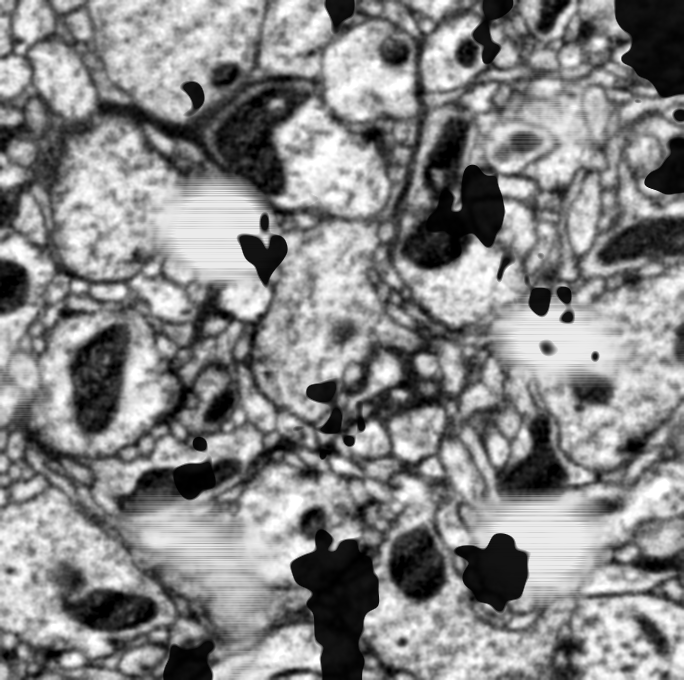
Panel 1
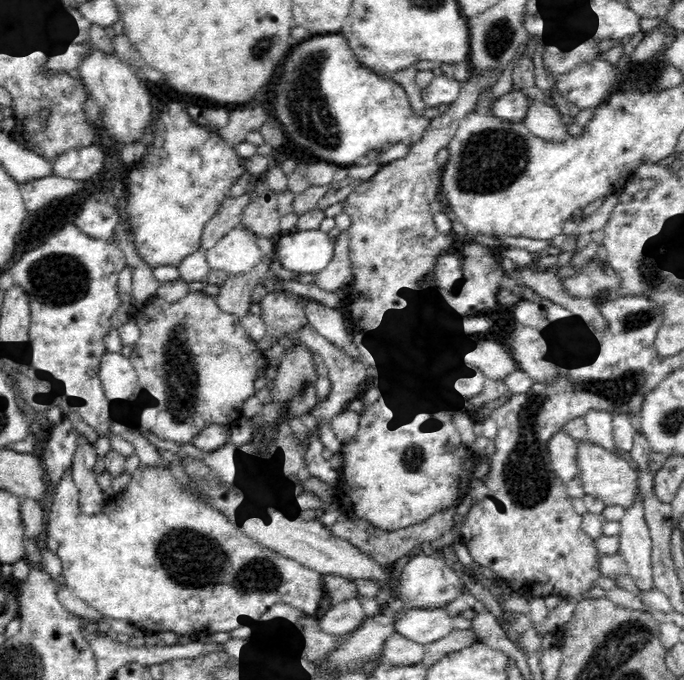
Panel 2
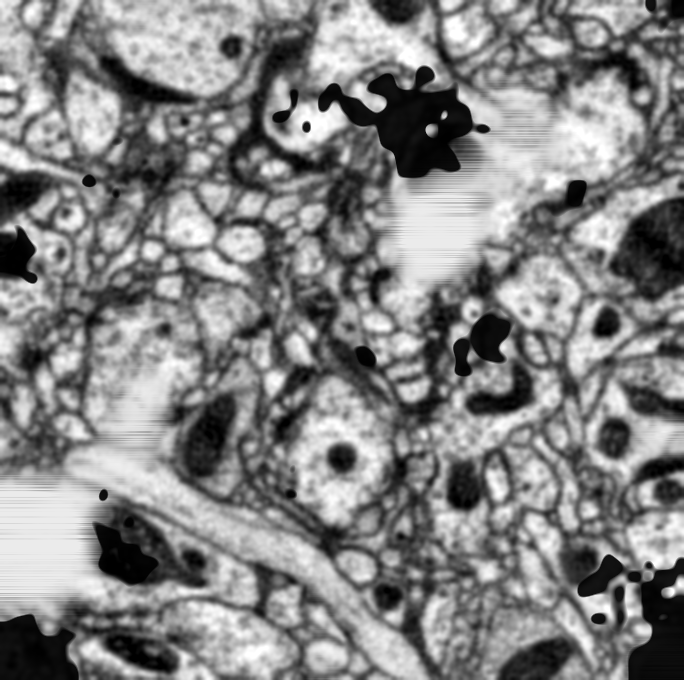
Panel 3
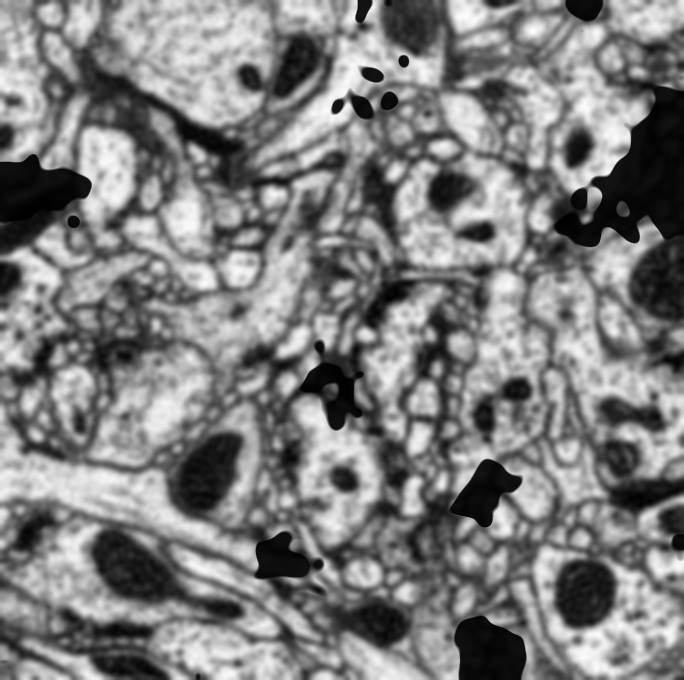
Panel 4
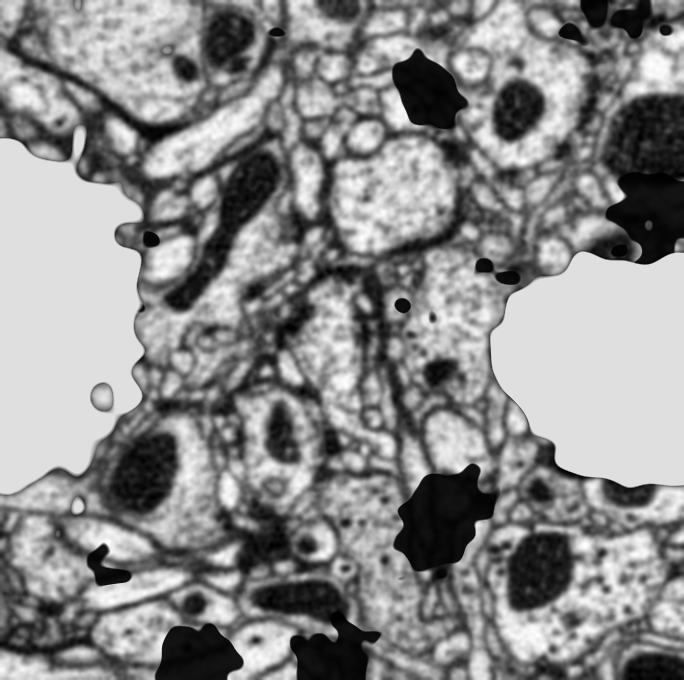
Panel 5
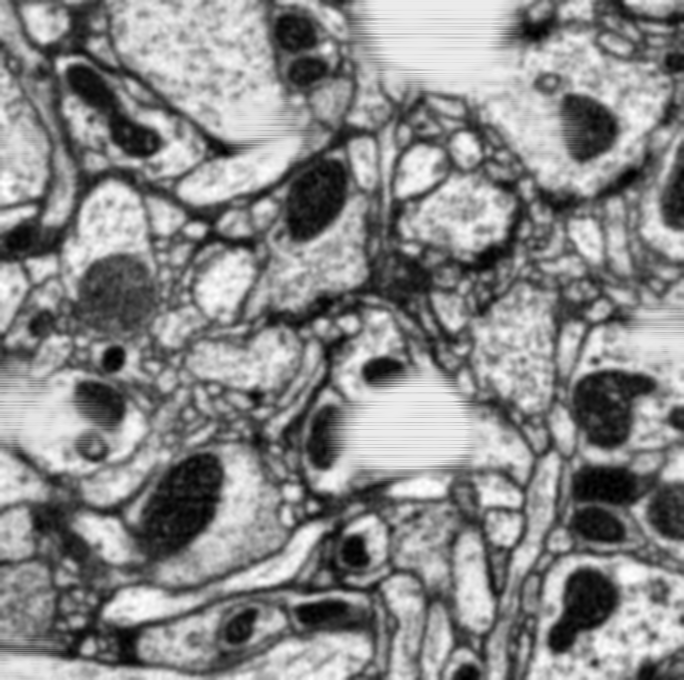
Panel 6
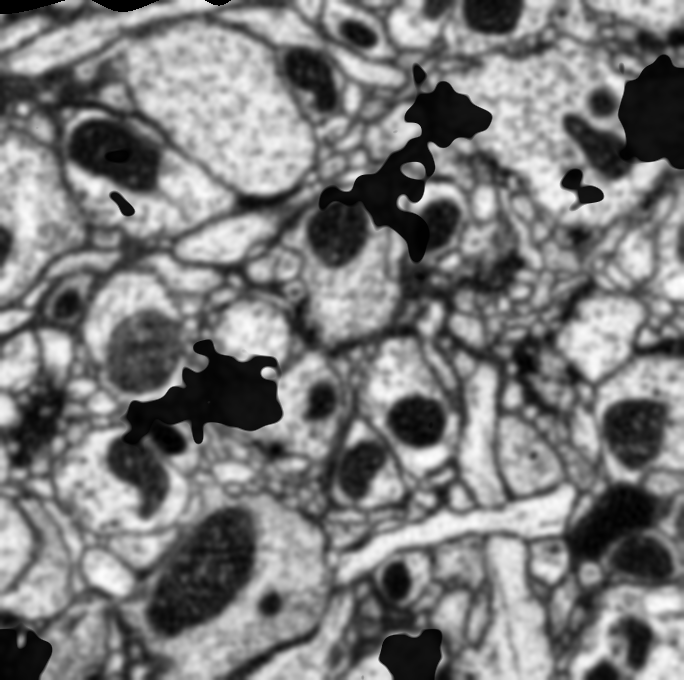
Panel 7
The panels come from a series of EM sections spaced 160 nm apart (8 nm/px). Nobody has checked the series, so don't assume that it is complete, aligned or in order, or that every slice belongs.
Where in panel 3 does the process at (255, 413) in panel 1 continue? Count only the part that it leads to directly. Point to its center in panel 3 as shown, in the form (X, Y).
(209, 263)

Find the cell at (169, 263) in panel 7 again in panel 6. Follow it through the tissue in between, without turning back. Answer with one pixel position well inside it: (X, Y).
(166, 218)

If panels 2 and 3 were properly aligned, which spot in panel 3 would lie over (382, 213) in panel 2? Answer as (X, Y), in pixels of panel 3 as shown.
(335, 210)

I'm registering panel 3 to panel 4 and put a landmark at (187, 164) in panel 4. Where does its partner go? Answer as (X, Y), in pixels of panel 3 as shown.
(177, 142)

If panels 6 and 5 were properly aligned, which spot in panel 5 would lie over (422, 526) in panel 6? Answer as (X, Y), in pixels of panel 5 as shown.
(372, 505)

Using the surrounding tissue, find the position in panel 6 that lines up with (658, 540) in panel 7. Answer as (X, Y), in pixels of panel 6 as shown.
(621, 513)

